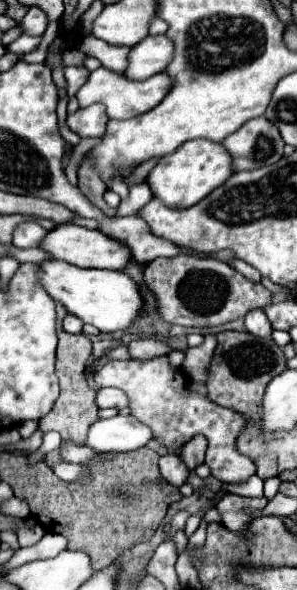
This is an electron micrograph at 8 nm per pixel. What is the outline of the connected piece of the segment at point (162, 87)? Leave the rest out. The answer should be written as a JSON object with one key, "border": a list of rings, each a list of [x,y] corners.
{"border":[[[99,67],[89,75],[87,83],[77,91],[77,99],[79,99],[81,107],[93,105],[93,103],[105,103],[109,119],[131,119],[131,117],[143,115],[143,113],[151,111],[155,105],[159,105],[163,101],[163,97],[167,95],[167,91],[171,89],[171,85],[173,85],[173,81],[167,73],[153,75],[145,81],[131,81],[123,73],[111,71],[107,67]]]}

